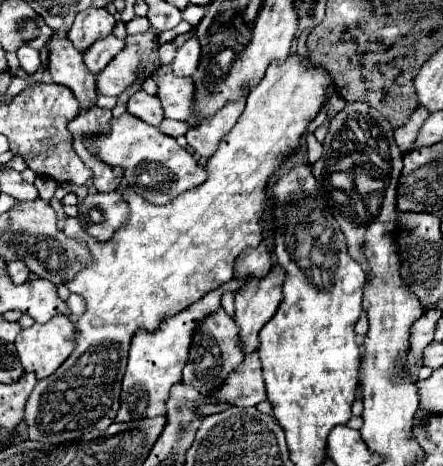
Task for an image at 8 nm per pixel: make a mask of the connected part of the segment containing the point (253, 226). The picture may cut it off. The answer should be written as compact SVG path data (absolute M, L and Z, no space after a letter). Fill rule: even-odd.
M308 51L304 57L294 53L284 63L270 63L262 81L248 93L244 113L240 115L232 131L222 137L218 151L208 159L206 183L178 195L178 199L166 205L152 205L138 193L134 193L134 189L126 187L122 191L122 197L126 199L130 209L128 221L108 241L92 239L92 235L84 231L80 219L66 219L64 233L74 239L82 239L82 243L86 243L86 247L90 249L90 267L82 269L74 279L66 283L72 293L78 293L86 299L86 313L76 321L74 333L78 335L74 353L54 371L54 375L36 383L26 403L24 419L28 423L30 441L70 441L92 429L106 429L114 423L120 407L120 385L132 335L138 327L154 331L162 317L182 311L182 307L196 303L208 291L214 291L230 281L234 277L234 259L244 249L260 245L264 233L264 211L268 207L268 179L294 151L300 149L302 135L308 131L310 121L320 113L322 105L326 103L328 87L334 87L332 75L324 67L316 65L310 59Z

